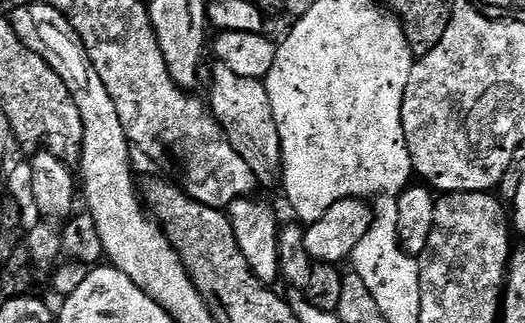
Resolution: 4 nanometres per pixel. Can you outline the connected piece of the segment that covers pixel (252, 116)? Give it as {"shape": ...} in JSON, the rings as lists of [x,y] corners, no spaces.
{"shape":[[[216,63],[213,68],[212,103],[210,99],[210,110],[213,117],[220,122],[220,127],[226,133],[230,145],[234,145],[238,157],[242,157],[242,161],[246,161],[246,165],[250,165],[257,184],[272,183],[275,179],[277,182],[282,171],[280,165],[280,138],[278,137],[278,127],[274,125],[274,113],[270,109],[270,97],[266,93],[263,82],[250,77],[238,77],[238,73],[226,69],[226,65],[221,63]]]}

